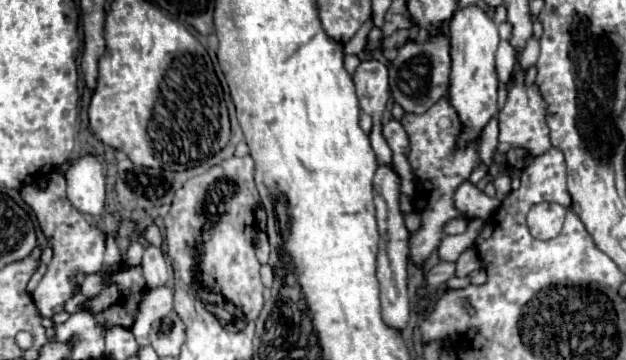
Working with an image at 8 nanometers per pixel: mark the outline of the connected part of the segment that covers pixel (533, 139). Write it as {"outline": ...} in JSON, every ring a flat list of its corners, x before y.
{"outline":[[516,64,516,80,512,90,508,92,506,104,498,114,498,122,500,122,500,136,498,136,498,152,506,154,510,148,526,148,530,152,530,156,534,158,536,154,544,154,544,150,548,150,550,138,548,138,548,126,544,122,544,100,540,98,540,92,536,86,526,86,524,84,524,72,520,70,520,66]]}

